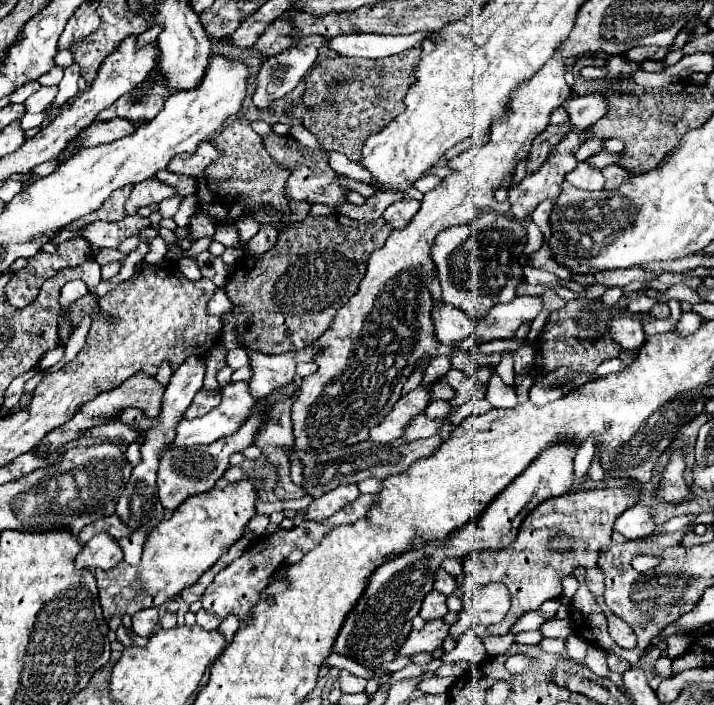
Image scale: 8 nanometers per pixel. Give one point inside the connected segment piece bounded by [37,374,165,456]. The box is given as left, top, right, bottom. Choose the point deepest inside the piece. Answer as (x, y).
(146, 393)

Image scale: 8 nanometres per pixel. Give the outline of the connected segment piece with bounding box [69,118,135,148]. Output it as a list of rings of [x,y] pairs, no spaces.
[[[113,118],[113,120],[107,120],[107,122],[93,122],[91,126],[87,126],[87,130],[77,134],[75,140],[71,140],[69,148],[77,146],[77,144],[81,144],[81,146],[107,144],[107,142],[123,138],[131,132],[135,132],[135,128],[127,118]]]

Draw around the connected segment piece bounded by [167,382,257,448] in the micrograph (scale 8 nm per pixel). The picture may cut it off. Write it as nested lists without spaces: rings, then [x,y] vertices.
[[[233,382],[233,384],[229,384],[229,386],[223,388],[223,400],[221,400],[221,404],[215,410],[211,410],[205,416],[193,418],[193,420],[185,420],[183,418],[183,422],[179,422],[179,426],[175,430],[175,442],[171,442],[171,446],[167,446],[167,448],[181,448],[181,446],[195,446],[195,444],[211,444],[215,440],[219,440],[221,436],[233,434],[245,422],[245,418],[249,416],[251,408],[255,404],[257,404],[257,400],[249,394],[249,384],[247,382]]]

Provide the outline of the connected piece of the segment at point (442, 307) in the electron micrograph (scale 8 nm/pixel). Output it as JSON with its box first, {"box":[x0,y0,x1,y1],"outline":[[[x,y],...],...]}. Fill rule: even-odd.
{"box":[431,302,473,344],"outline":[[[441,302],[433,308],[431,318],[435,324],[435,336],[441,344],[459,344],[473,332],[471,318],[457,306],[447,306]]]}

